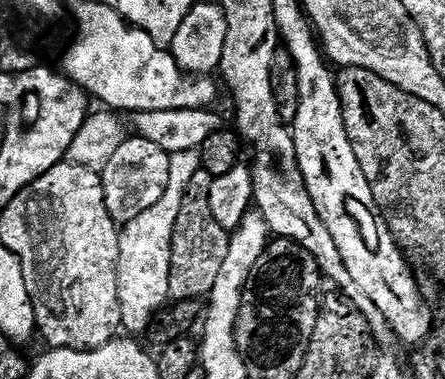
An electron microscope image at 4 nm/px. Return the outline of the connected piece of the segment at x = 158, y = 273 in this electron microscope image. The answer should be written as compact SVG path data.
M199 150L171 153L169 180L164 197L132 222L123 225L119 233L120 258L117 266L117 293L120 294L122 328L134 336L149 331L154 317L169 301L169 277L172 268L173 232L178 218L179 206L196 172L202 169Z

